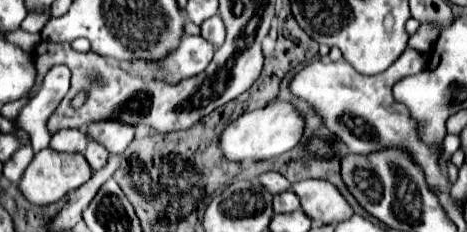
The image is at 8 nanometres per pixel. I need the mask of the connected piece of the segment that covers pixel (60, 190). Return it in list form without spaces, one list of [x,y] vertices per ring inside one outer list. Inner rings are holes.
[[[47,147],[47,149],[39,151],[33,157],[33,161],[29,163],[29,167],[25,169],[25,175],[19,181],[19,189],[31,203],[47,205],[47,203],[59,201],[71,189],[75,191],[77,187],[87,183],[91,179],[91,175],[93,175],[93,171],[87,165],[87,159],[81,157],[81,153],[69,153],[69,155],[67,153],[55,153],[55,149]]]

